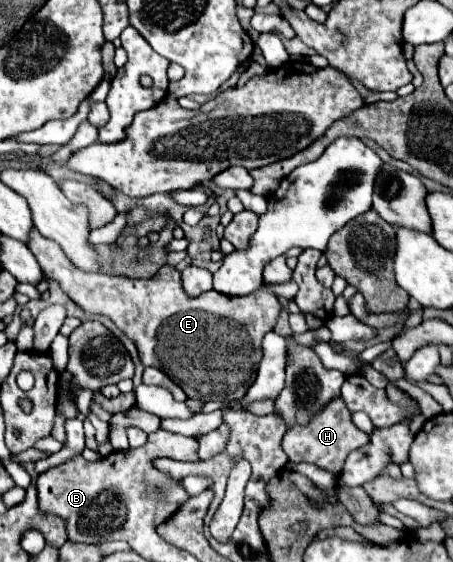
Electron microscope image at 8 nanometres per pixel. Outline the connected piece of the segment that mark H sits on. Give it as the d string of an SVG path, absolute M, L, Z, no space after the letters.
M339 397L331 399L331 403L327 403L327 407L323 407L323 411L319 411L319 415L307 423L307 427L291 427L291 431L287 431L283 437L283 449L289 461L307 461L339 475L347 455L363 447L367 441L369 435L353 425L351 411L347 411L343 399Z

